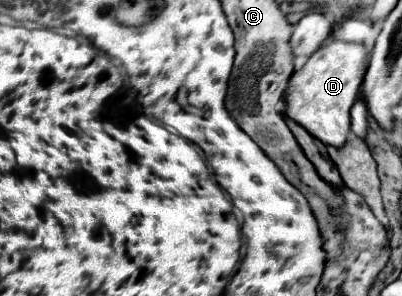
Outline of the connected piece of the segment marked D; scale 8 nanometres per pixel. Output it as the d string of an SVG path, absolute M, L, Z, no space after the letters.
M327 42L303 68L295 70L291 82L281 98L281 114L303 126L313 138L321 140L325 146L341 148L351 132L349 110L359 94L365 70L369 64L369 50L363 44L353 42Z

